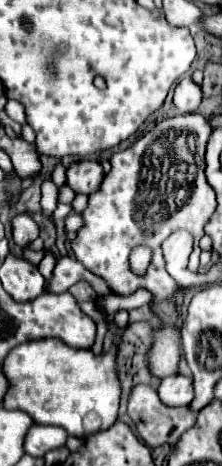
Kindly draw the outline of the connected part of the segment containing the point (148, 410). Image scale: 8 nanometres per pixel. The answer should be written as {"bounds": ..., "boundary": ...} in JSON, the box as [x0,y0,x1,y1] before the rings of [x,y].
{"bounds":[128,384,196,446],"boundary":[[[148,384],[134,386],[128,402],[128,414],[136,424],[140,438],[150,446],[174,446],[180,436],[196,424],[194,412],[188,406],[172,408],[162,404],[154,386]]]}

